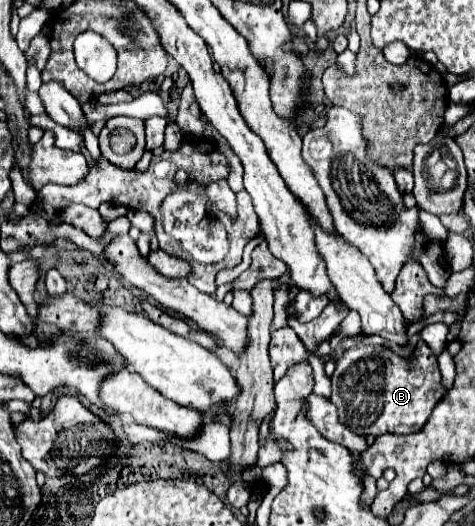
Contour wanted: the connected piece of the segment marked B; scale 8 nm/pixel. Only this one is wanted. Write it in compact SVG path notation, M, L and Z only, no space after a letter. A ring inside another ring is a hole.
M419 340L413 356L401 358L395 356L389 348L379 350L345 350L337 358L337 368L331 376L331 402L339 410L339 422L351 428L351 432L357 432L361 436L381 436L385 432L393 434L413 434L423 428L427 422L431 410L435 404L445 396L445 388L441 386L441 374L437 366L437 358L431 354L431 350L425 346L423 340Z

